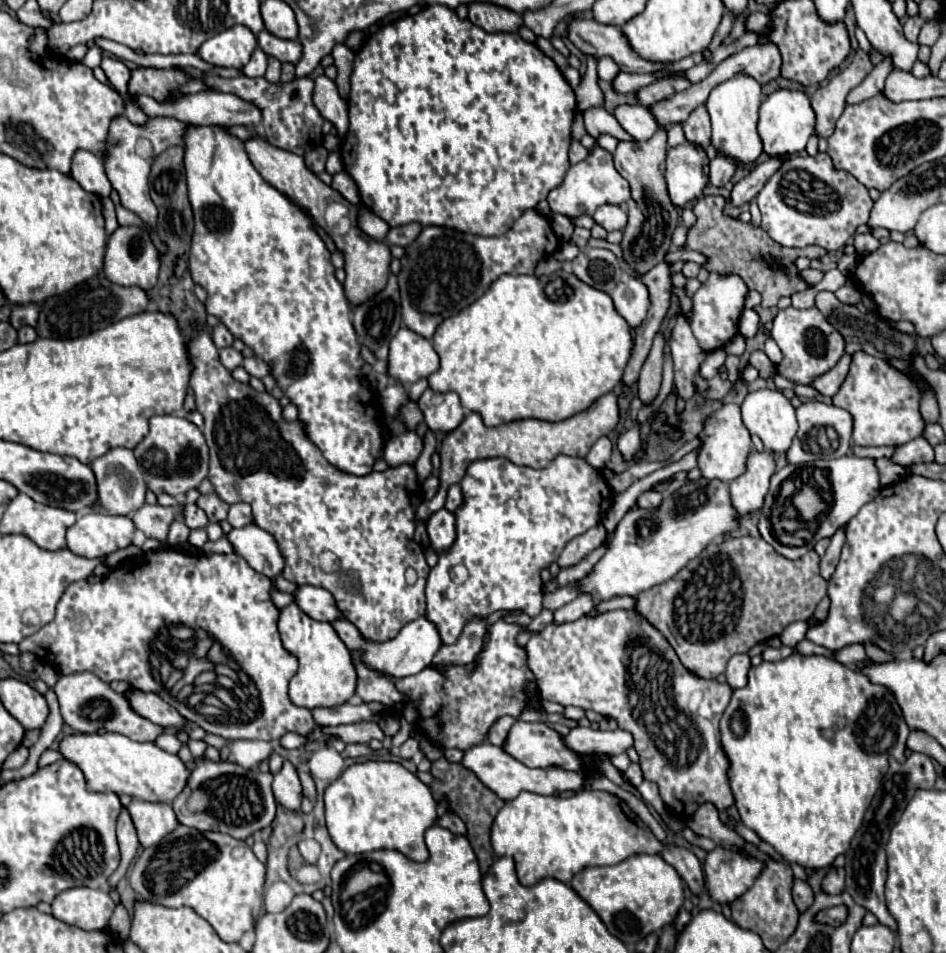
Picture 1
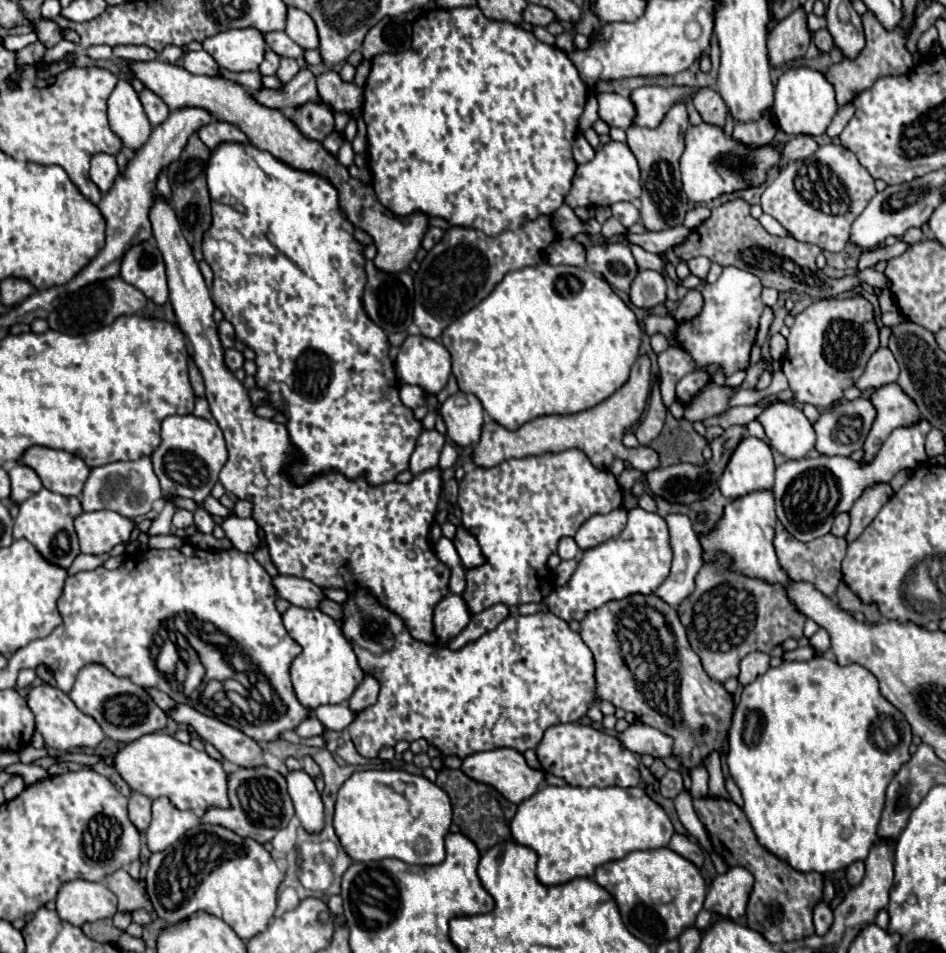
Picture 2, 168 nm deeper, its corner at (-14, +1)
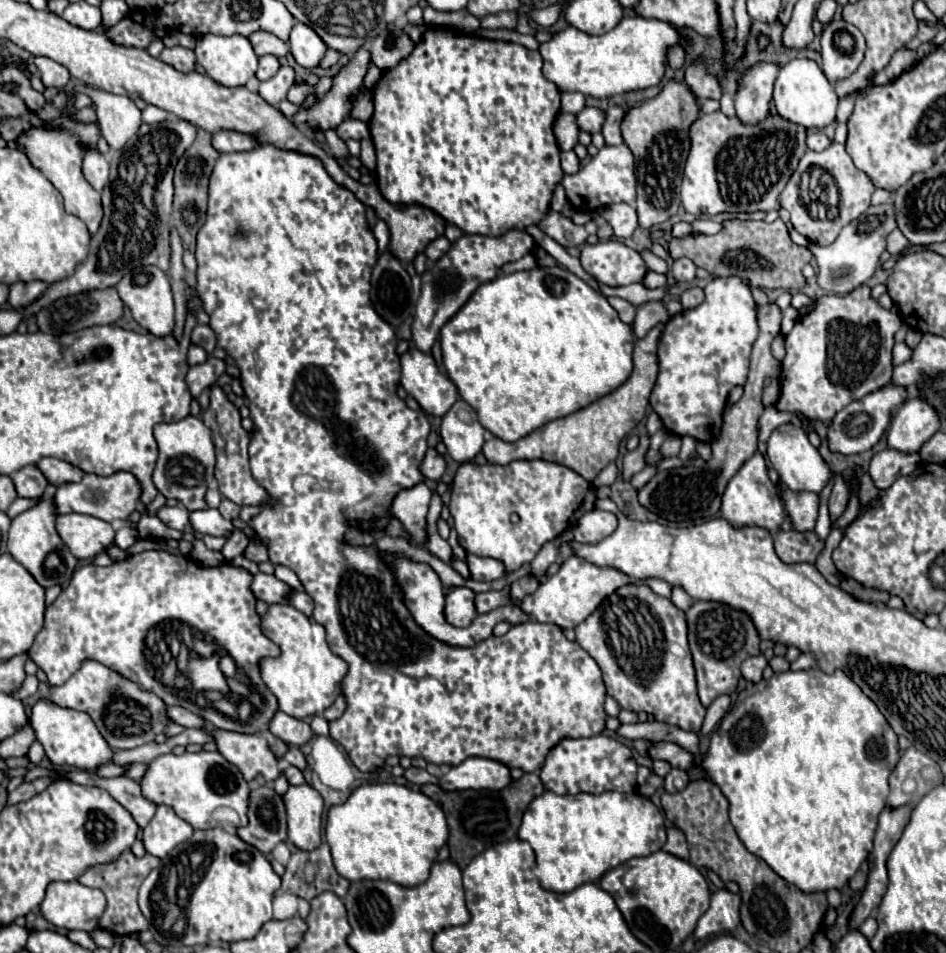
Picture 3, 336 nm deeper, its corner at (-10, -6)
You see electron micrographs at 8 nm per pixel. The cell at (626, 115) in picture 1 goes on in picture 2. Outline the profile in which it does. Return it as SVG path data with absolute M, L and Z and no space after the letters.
M600 93L598 105L600 119L606 121L610 127L628 129L632 125L632 117L636 117L636 107L632 105L632 99L618 93Z

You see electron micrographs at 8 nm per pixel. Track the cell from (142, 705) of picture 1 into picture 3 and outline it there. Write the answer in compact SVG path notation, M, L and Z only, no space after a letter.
M214 730L214 736L220 754L240 768L252 788L270 784L280 776L278 758L272 754L264 736L228 730Z

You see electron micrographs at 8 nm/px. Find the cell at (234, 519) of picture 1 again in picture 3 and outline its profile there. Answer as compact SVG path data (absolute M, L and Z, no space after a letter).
M222 498L218 510L220 510L220 514L222 514L226 520L236 520L238 514L240 514L240 506L238 506L238 504L232 504L228 498Z

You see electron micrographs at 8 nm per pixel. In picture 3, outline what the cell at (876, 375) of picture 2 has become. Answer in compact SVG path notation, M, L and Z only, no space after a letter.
M898 342L896 346L894 346L894 364L902 364L902 362L906 362L908 358L910 358L910 354L912 354L912 350L908 348L908 344L906 342Z

